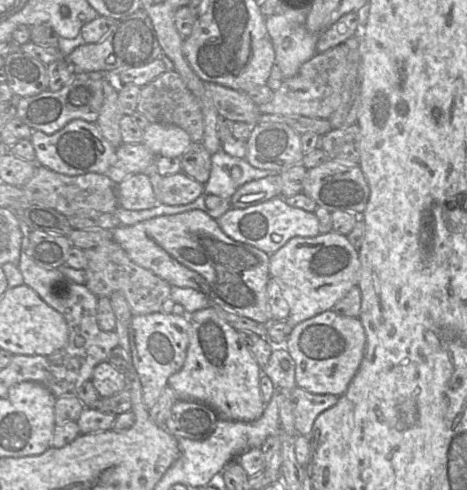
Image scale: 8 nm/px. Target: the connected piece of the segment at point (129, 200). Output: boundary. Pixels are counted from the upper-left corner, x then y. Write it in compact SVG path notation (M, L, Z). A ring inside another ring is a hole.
M133 174L117 184L118 205L126 210L147 210L156 207L159 202L156 198L151 178L146 174Z

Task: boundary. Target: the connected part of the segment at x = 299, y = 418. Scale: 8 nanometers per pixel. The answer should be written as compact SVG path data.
M295 387L288 392L293 403L295 428L299 435L310 436L315 419L325 410L333 407L339 397L332 394L313 394Z

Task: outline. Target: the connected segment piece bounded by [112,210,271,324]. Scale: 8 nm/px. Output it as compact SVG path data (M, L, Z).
M193 210L148 219L131 226L119 225L112 230L112 238L135 264L151 271L172 287L190 288L202 293L209 300L210 307L216 304L227 312L258 323L271 323L267 294L267 284L271 277L270 255L252 245L233 240L221 230L217 220L205 212Z

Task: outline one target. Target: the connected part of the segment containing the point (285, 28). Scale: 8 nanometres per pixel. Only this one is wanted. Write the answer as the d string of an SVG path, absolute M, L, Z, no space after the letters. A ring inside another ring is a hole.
M312 4L283 7L283 12L266 17L266 28L275 51L275 65L285 79L295 76L300 67L318 53L318 34L308 32L306 28L307 8Z

